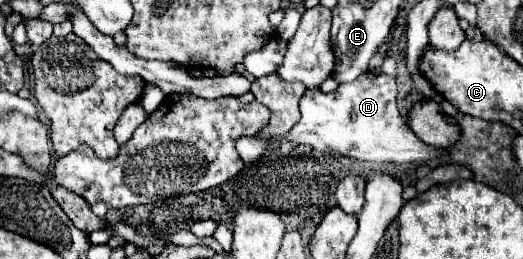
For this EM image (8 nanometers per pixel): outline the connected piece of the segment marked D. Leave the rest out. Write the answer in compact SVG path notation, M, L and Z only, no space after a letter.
M365 72L355 82L345 82L339 84L339 88L331 94L325 94L321 90L307 90L307 94L301 100L301 120L299 124L285 136L283 142L291 140L297 144L309 144L321 152L329 154L341 154L341 156L351 156L357 160L365 162L393 162L393 164L425 164L431 160L441 160L447 150L429 146L421 142L407 124L403 124L401 114L395 104L397 98L397 84L393 78L385 74L375 74L375 72Z

